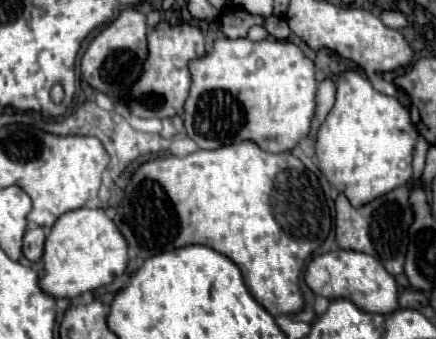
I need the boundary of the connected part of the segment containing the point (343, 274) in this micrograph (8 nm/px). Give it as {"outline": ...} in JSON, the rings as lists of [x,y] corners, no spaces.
{"outline":[[[338,250],[338,252],[326,252],[316,258],[306,268],[304,274],[306,284],[312,288],[314,294],[322,294],[328,300],[346,298],[352,300],[358,308],[366,312],[394,312],[398,310],[398,284],[392,274],[384,270],[384,266],[364,252],[354,250]]]}

